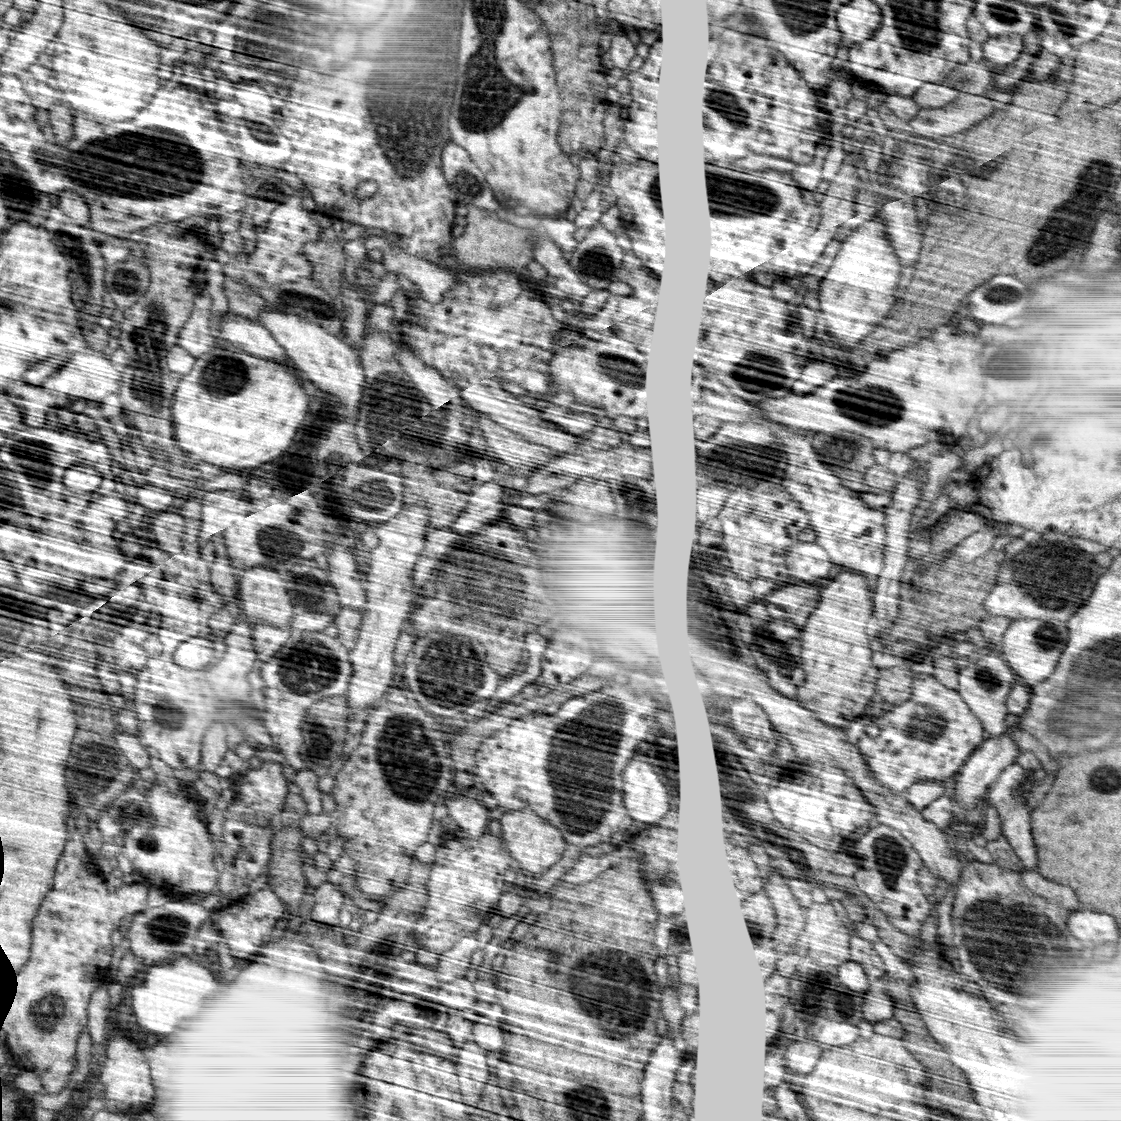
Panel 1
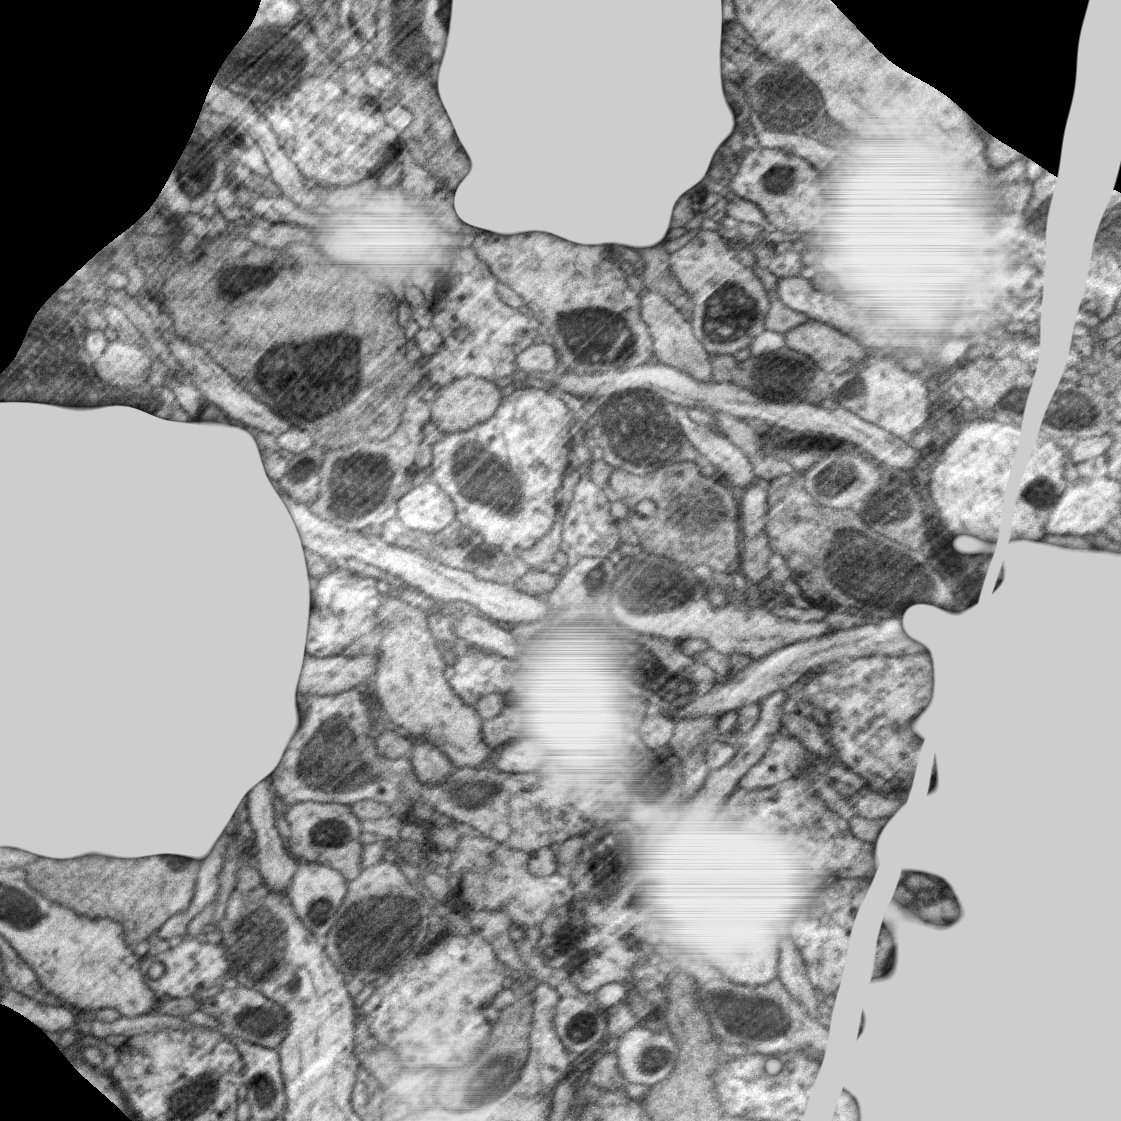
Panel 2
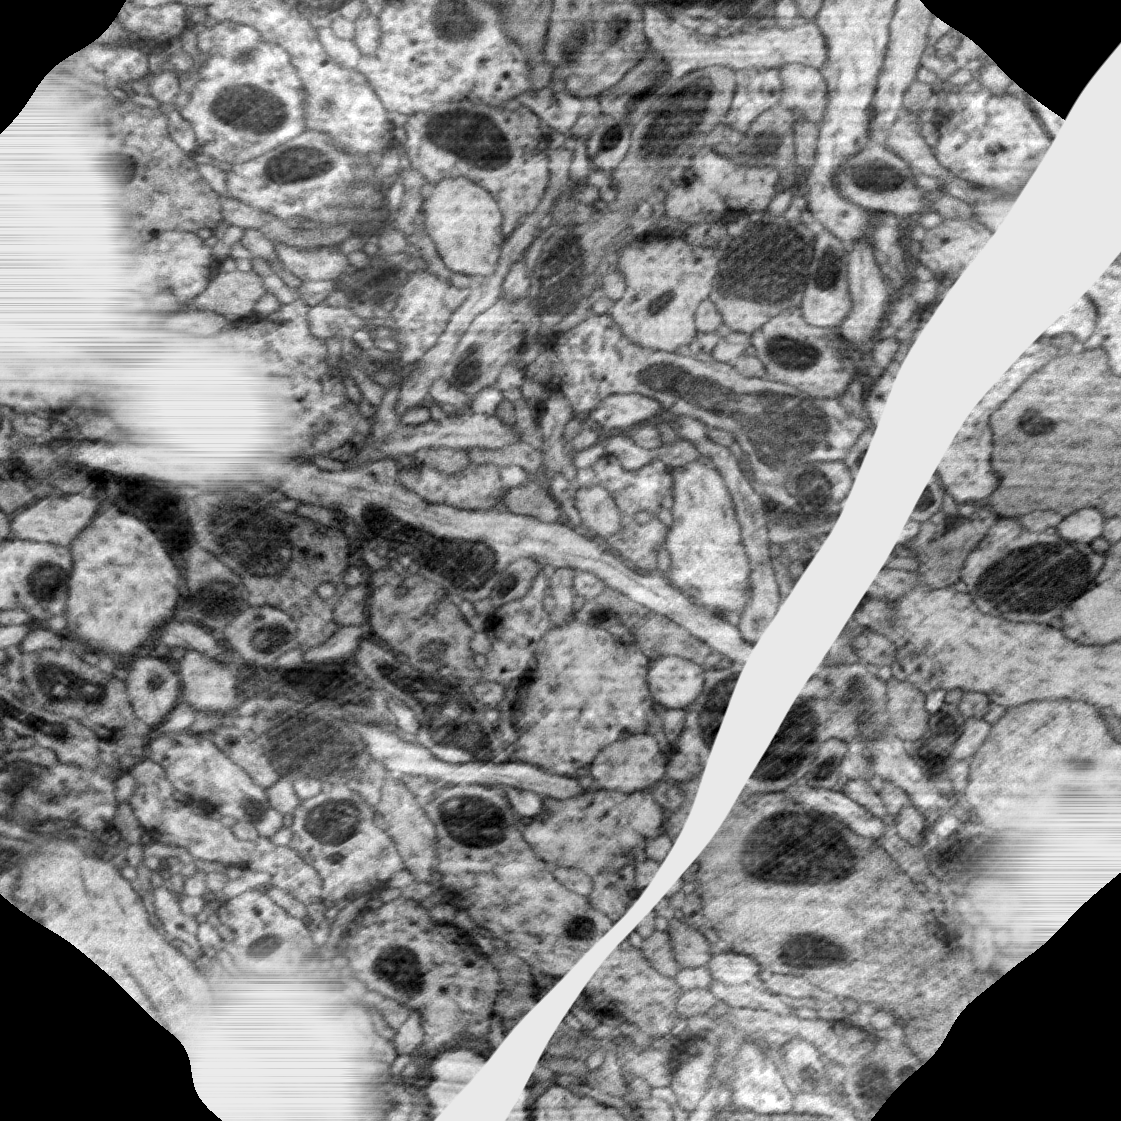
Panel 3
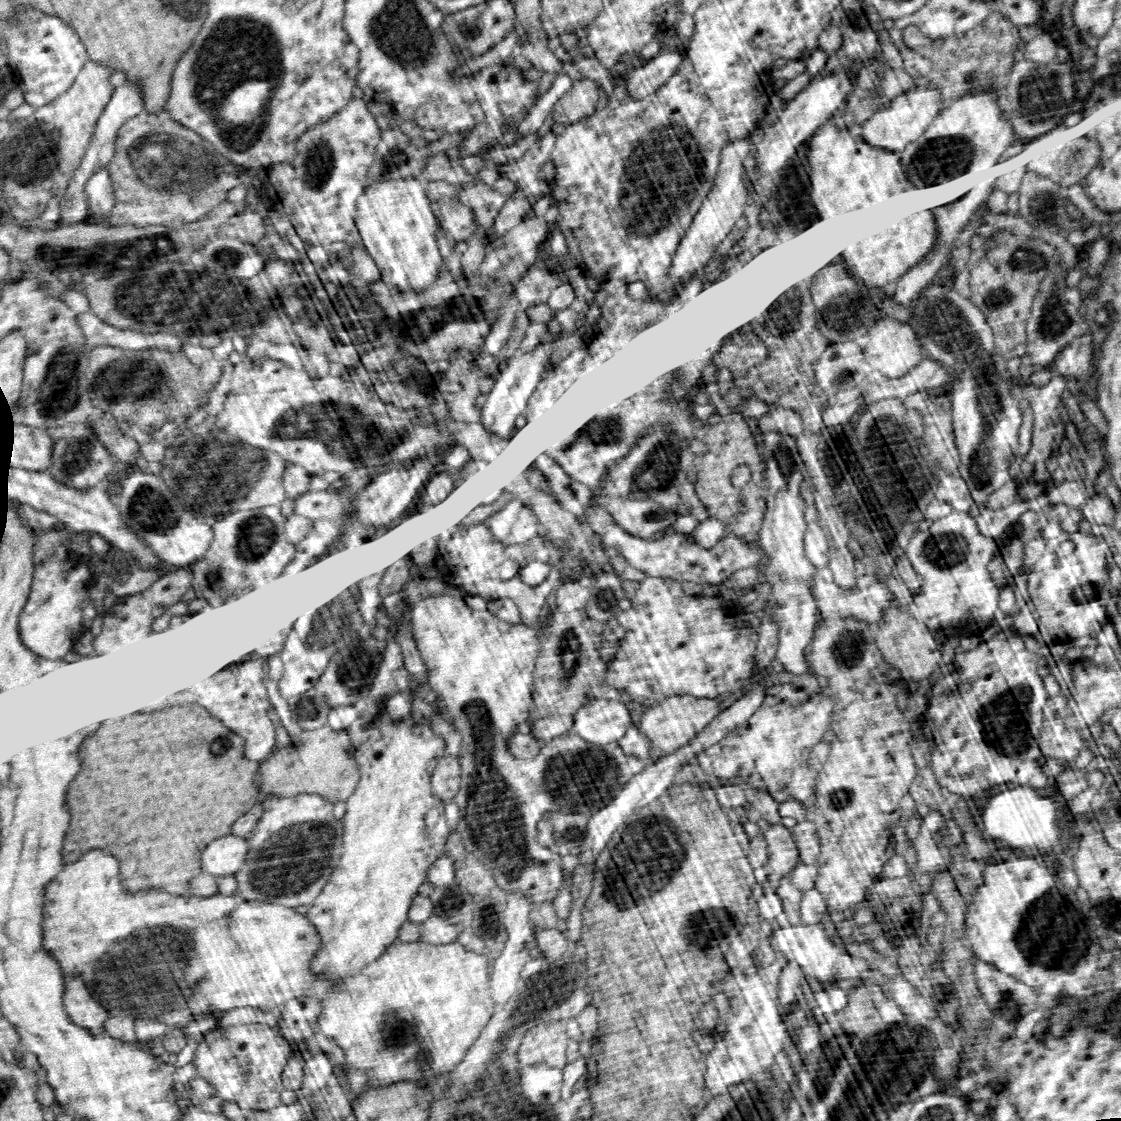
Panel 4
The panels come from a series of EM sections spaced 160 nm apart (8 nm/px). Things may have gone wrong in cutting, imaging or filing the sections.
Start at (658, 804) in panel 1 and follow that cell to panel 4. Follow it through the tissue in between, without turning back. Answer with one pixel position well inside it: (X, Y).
(599, 723)

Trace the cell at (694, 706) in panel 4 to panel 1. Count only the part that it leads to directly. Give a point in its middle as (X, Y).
(538, 845)

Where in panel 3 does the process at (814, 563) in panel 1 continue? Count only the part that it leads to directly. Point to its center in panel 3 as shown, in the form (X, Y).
(617, 411)

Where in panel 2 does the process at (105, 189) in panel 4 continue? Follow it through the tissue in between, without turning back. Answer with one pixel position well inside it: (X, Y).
(523, 1107)

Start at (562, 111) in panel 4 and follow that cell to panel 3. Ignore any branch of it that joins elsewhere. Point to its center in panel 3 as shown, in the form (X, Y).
(233, 293)

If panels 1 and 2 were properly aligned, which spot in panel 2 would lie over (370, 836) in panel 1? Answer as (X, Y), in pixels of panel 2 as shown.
(567, 266)

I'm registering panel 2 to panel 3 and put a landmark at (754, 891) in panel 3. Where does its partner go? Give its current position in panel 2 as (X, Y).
(344, 325)

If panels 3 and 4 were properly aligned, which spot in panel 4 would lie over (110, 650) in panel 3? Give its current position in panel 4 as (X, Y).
(955, 271)

